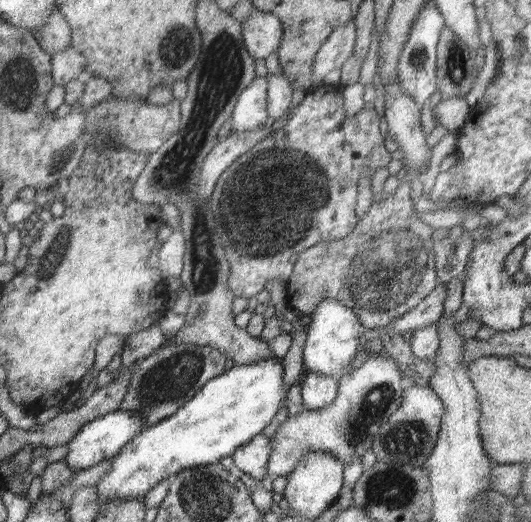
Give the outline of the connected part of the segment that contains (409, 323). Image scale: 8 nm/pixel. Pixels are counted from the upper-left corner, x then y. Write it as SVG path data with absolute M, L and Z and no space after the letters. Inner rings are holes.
M442 283L431 291L421 302L412 308L409 312L403 313L401 318L397 318L382 330L366 329L362 333L359 342L362 346L370 338L381 338L385 334L393 335L395 333L403 334L408 330L419 330L420 328L427 328L438 322L443 314L443 303L446 297L446 285Z

